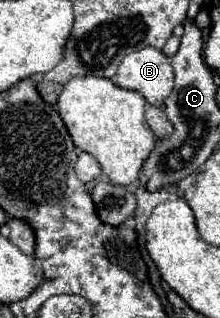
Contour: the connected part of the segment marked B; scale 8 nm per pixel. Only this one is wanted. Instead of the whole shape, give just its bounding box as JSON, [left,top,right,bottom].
[113,46,173,106]

